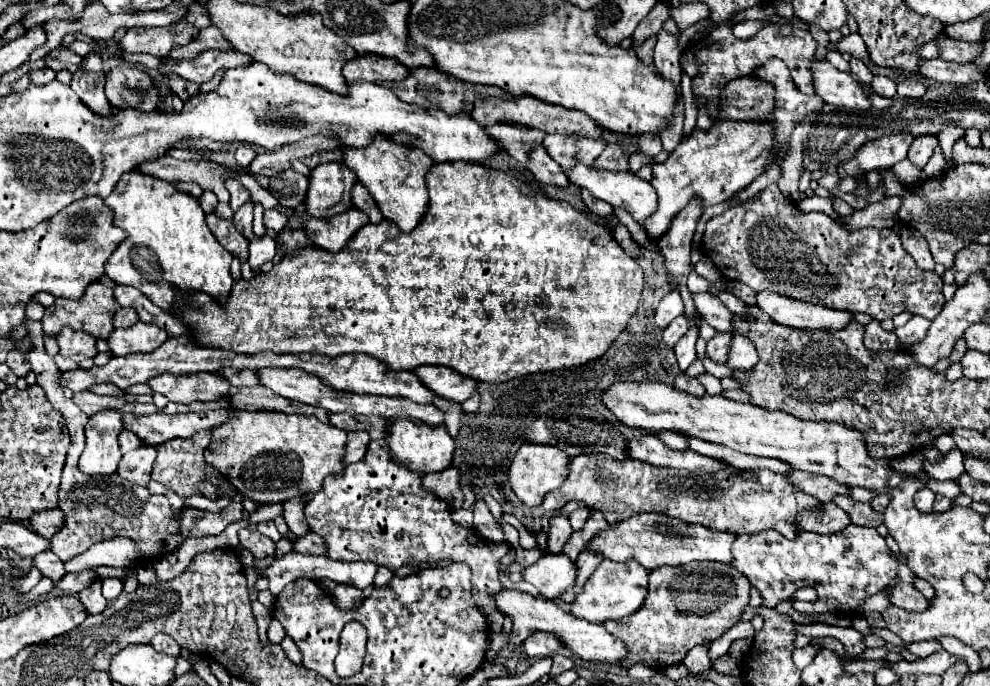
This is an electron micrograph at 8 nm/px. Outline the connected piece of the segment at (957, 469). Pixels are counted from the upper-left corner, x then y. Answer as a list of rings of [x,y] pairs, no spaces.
[[[954,446],[944,454],[944,458],[936,464],[924,460],[924,472],[932,476],[934,480],[956,480],[960,474],[964,474],[964,464],[962,464],[962,452]]]

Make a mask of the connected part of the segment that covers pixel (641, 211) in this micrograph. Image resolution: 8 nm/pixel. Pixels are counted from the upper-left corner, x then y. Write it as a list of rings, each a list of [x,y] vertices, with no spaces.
[[[576,164],[574,168],[564,172],[570,172],[568,180],[572,184],[576,184],[578,188],[588,188],[594,198],[608,202],[612,208],[626,210],[640,226],[644,226],[644,220],[650,218],[658,208],[658,196],[654,192],[654,186],[650,182],[644,182],[632,172],[594,172],[592,168],[586,168],[582,164]]]

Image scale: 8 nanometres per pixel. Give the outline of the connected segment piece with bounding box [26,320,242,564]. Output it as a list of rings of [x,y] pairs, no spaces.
[[[26,320],[26,328],[30,330],[30,338],[34,348],[26,354],[32,372],[38,376],[38,384],[44,388],[50,404],[64,416],[66,428],[70,432],[72,446],[66,454],[66,464],[62,470],[62,482],[58,490],[58,508],[64,512],[64,526],[50,544],[54,544],[52,552],[62,560],[68,562],[74,556],[84,554],[92,544],[104,542],[110,538],[130,538],[138,546],[138,554],[142,564],[148,564],[168,552],[174,552],[186,538],[202,538],[202,536],[218,536],[226,530],[228,524],[242,520],[242,502],[240,498],[232,500],[220,512],[204,512],[204,516],[192,526],[192,530],[182,528],[180,524],[180,510],[174,512],[166,496],[154,496],[148,488],[138,486],[130,480],[122,480],[118,474],[110,476],[86,476],[78,470],[78,458],[84,450],[84,426],[88,416],[72,402],[72,392],[68,388],[58,388],[58,366],[44,350],[44,330],[40,322]]]

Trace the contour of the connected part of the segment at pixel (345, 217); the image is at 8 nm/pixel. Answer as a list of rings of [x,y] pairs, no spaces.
[[[352,208],[346,214],[338,214],[332,218],[312,218],[306,212],[298,212],[302,218],[306,216],[306,232],[310,232],[310,238],[314,240],[316,246],[326,248],[328,252],[340,252],[346,242],[362,228],[366,226],[370,220],[364,212]]]

